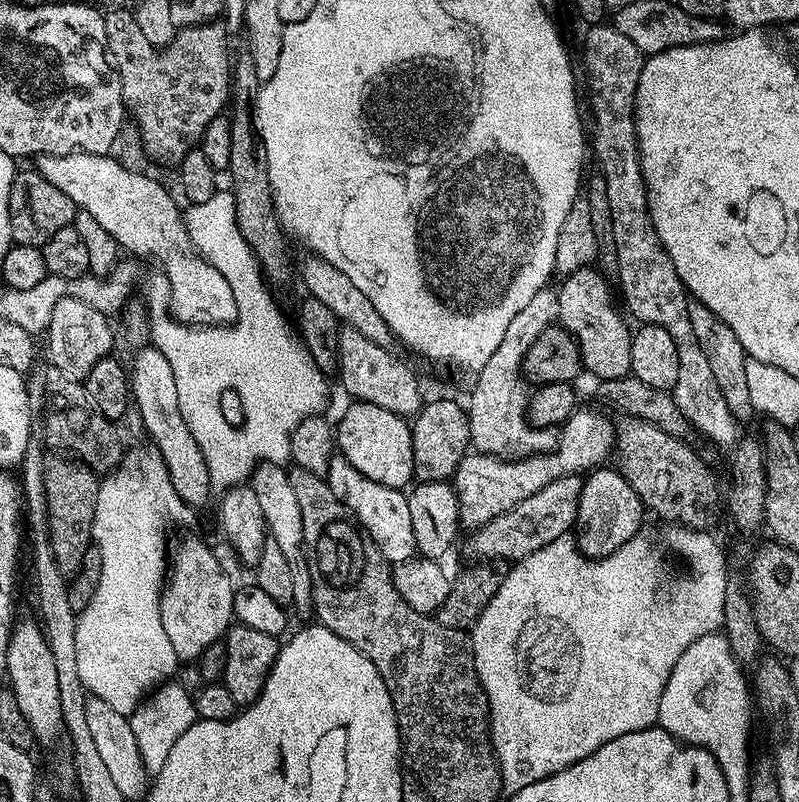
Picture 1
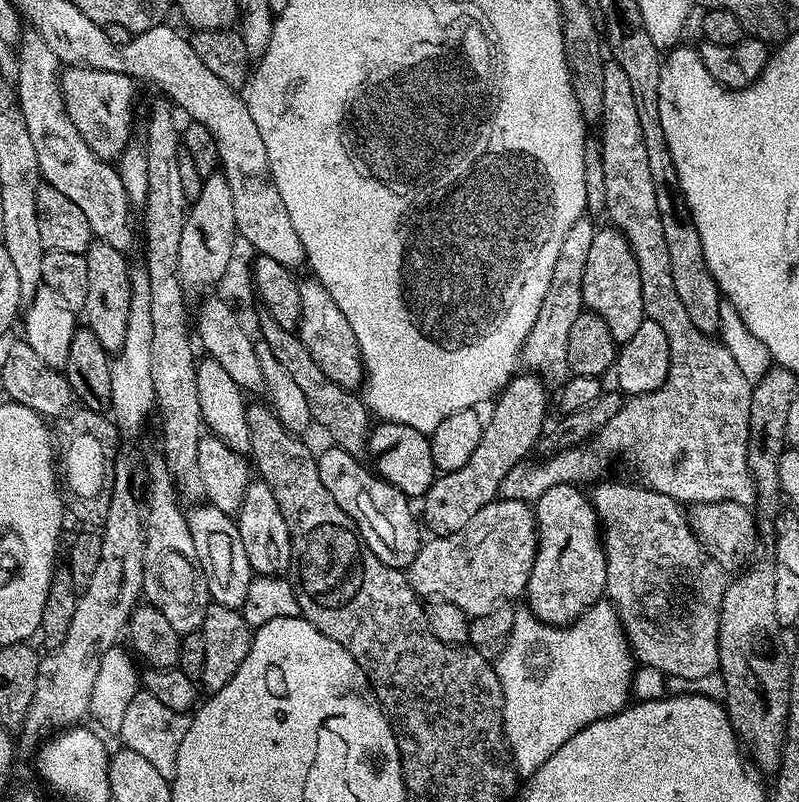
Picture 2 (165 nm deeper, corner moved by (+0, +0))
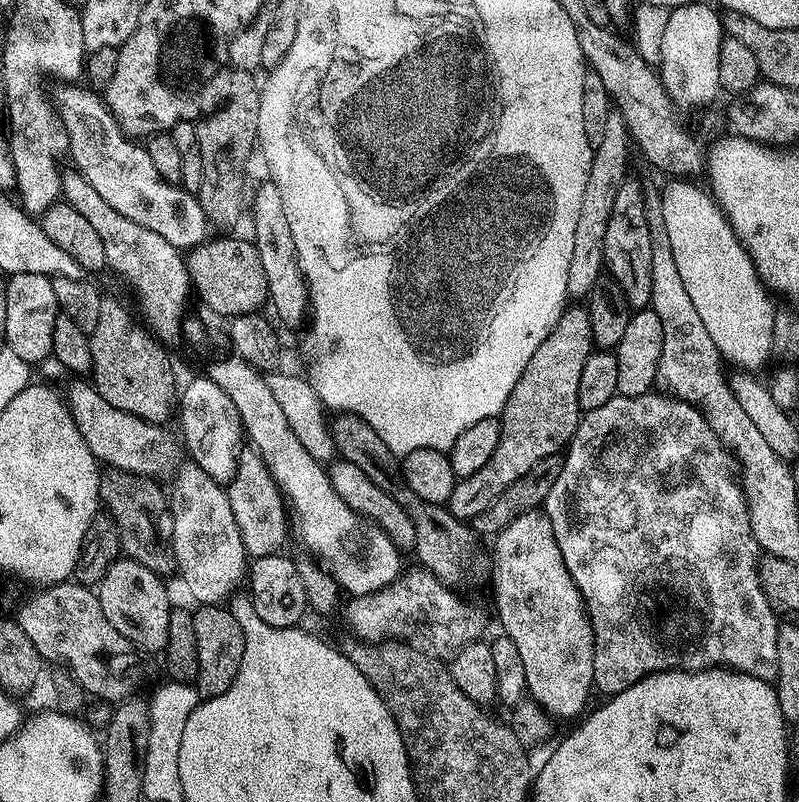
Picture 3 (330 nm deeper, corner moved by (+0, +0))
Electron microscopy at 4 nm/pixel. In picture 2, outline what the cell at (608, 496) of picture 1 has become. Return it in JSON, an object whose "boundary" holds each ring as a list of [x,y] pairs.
{"boundary":[[[575,483],[550,486],[534,502],[536,513],[536,557],[530,570],[526,589],[527,607],[544,624],[567,626],[573,624],[583,612],[601,603],[608,583],[606,582],[606,558],[602,543],[602,529],[592,501],[579,492]]]}

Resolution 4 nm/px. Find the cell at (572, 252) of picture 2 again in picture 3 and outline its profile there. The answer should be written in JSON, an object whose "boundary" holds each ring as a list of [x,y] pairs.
{"boundary":[[[612,114],[606,122],[603,143],[592,150],[590,178],[586,178],[586,191],[582,194],[582,210],[578,210],[578,226],[574,229],[574,251],[570,254],[570,270],[566,273],[569,297],[587,297],[601,279],[604,268],[604,239],[606,225],[610,222],[610,210],[614,210],[614,198],[624,181],[629,179],[628,144],[630,135],[624,119]]]}

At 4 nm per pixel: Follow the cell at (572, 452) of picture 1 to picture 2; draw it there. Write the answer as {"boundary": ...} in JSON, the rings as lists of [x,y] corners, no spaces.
{"boundary":[[[615,62],[605,63],[603,79],[602,127],[604,136],[599,137],[602,165],[605,171],[604,207],[611,223],[630,242],[634,258],[638,262],[638,278],[642,278],[642,306],[647,319],[658,322],[666,330],[670,342],[670,370],[666,382],[650,394],[628,396],[622,407],[610,422],[598,434],[600,448],[577,446],[564,448],[561,452],[549,455],[533,464],[516,464],[500,486],[500,496],[505,500],[535,502],[550,486],[581,482],[597,474],[607,456],[616,456],[619,452],[636,452],[636,472],[641,481],[663,496],[672,496],[675,500],[688,504],[706,502],[738,502],[749,506],[756,504],[756,484],[752,481],[748,465],[748,435],[750,434],[750,394],[752,384],[738,370],[738,362],[730,355],[730,350],[719,339],[702,334],[694,322],[690,322],[682,301],[678,298],[678,289],[674,286],[674,277],[670,271],[670,254],[666,247],[666,234],[662,234],[662,218],[658,218],[658,198],[654,194],[654,182],[650,179],[650,162],[646,159],[646,138],[642,138],[642,126],[638,123],[638,109],[634,107],[634,97],[630,82],[622,66]]]}

